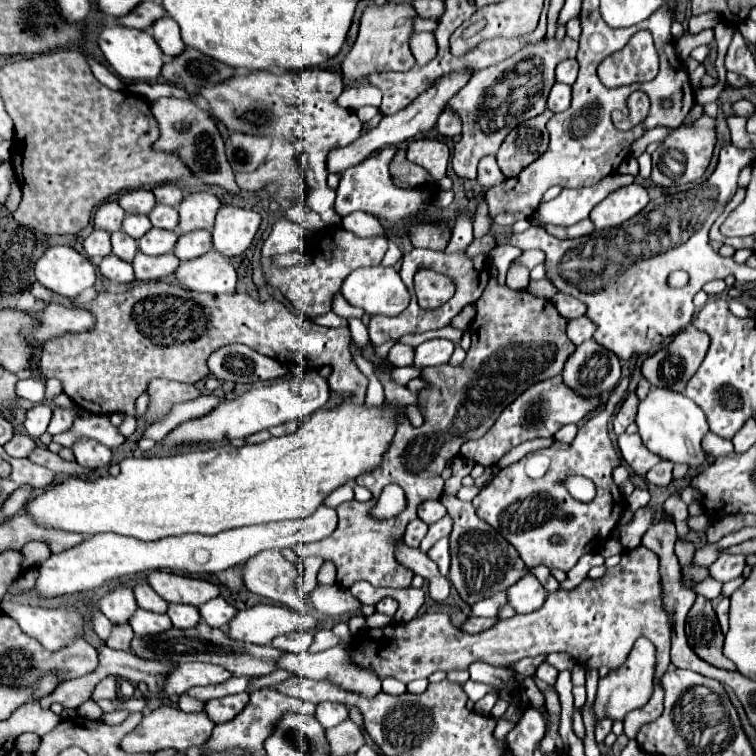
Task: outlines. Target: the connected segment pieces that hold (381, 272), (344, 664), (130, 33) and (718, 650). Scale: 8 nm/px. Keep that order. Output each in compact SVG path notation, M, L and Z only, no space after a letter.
M362 267L346 277L340 293L370 315L398 315L410 303L410 293L394 267Z
M342 643L342 645L336 645L328 651L322 651L322 653L286 653L280 661L278 661L278 667L280 669L288 669L288 671L294 671L298 675L304 675L304 677L312 677L312 679L326 679L330 681L332 685L344 689L344 691L350 691L350 693L358 693L366 699L372 699L376 697L382 689L380 689L380 681L376 679L376 675L372 673L366 673L366 669L358 669L350 663L350 649L352 649L352 643Z
M106 25L100 33L98 45L110 63L110 67L118 73L122 79L130 81L154 81L160 75L162 69L162 51L154 37L148 31L138 31L138 29L126 29L122 25Z
M696 595L696 601L694 601L694 605L688 613L688 619L686 619L686 631L690 637L692 649L706 663L710 663L718 669L736 669L734 663L730 663L730 659L726 659L722 655L724 635L720 631L712 603L706 597Z

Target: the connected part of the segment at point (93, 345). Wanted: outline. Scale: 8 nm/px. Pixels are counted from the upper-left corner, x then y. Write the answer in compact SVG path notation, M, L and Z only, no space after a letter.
M148 281L132 287L126 293L98 293L94 301L88 303L90 311L96 315L96 325L82 335L82 339L72 341L52 341L52 347L42 347L40 371L44 377L56 377L62 383L64 393L84 411L90 413L126 413L134 415L134 401L146 392L146 385L154 377L196 383L204 379L210 371L206 367L206 359L212 351L228 343L244 343L254 351L278 359L284 365L302 365L318 369L322 365L332 367L332 375L328 383L336 393L356 393L360 397L350 395L350 403L360 405L366 401L368 379L358 371L356 363L352 363L350 353L350 329L348 327L320 327L312 321L306 321L302 315L294 315L284 303L278 299L256 301L246 293L232 295L206 295L186 291L178 285L168 285L162 281Z

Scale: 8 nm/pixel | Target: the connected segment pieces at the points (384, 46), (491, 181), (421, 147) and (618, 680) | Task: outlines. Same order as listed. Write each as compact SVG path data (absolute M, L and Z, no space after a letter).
M388 3L388 5L368 5L362 19L360 31L354 47L342 63L342 75L356 83L370 77L376 71L408 71L414 67L414 55L408 47L408 37L412 33L412 17L416 11L410 3Z
M486 155L486 157L480 159L480 163L478 163L478 183L480 185L484 185L488 189L488 187L494 187L494 185L502 183L504 179L506 177L502 175L494 155Z
M416 139L408 145L406 157L408 161L424 167L434 177L434 181L440 181L446 175L450 149L446 143L436 139Z
M640 637L634 643L624 665L618 669L612 669L606 677L598 681L598 695L596 695L596 705L594 705L596 719L610 717L610 719L622 721L626 713L646 705L654 691L654 673L656 673L656 647L646 637Z

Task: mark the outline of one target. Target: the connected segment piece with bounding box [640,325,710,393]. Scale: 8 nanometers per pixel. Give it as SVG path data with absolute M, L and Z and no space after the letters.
M688 325L682 333L678 333L670 345L662 347L660 351L656 351L652 357L648 357L642 367L640 367L640 373L642 377L654 385L654 387L662 387L662 389L672 389L672 391L678 391L682 393L686 389L686 383L694 377L694 373L698 371L698 367L702 365L704 361L704 355L708 351L708 345L710 345L710 337L702 331L698 331L696 327Z

